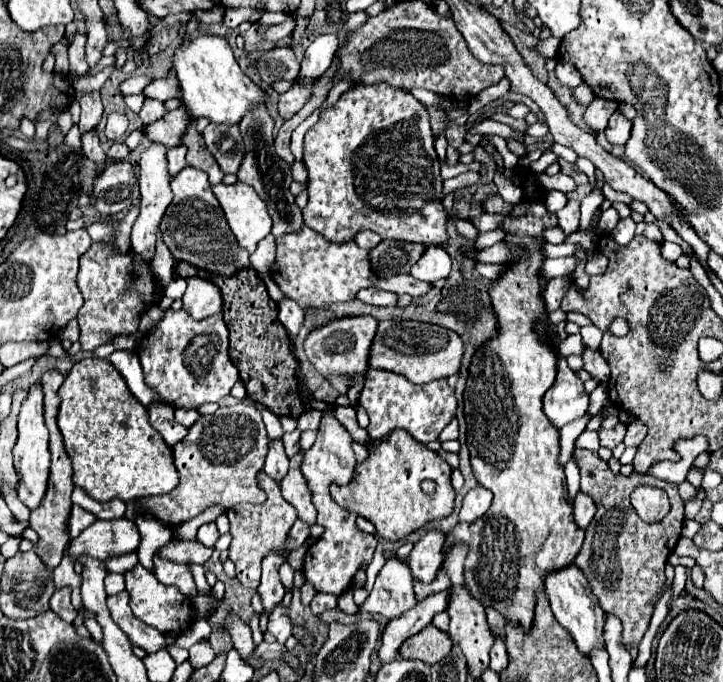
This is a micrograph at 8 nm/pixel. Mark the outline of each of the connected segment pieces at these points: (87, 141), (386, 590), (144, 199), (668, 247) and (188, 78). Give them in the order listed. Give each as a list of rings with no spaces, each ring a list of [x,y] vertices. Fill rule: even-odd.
[[[91,131],[91,135],[83,135],[83,155],[89,157],[99,167],[97,175],[107,167],[107,157],[105,157],[105,151],[101,149],[101,145],[99,145],[97,131]]]
[[[387,559],[375,579],[373,591],[369,593],[365,603],[359,606],[359,612],[347,615],[347,625],[354,624],[361,615],[367,613],[378,614],[387,621],[403,615],[405,611],[417,605],[411,587],[413,587],[413,575],[409,567],[397,559]]]
[[[153,143],[139,161],[139,187],[141,187],[141,203],[139,203],[139,217],[131,231],[131,251],[141,255],[143,261],[151,261],[155,255],[155,233],[159,227],[159,221],[165,213],[165,209],[171,203],[171,187],[169,187],[169,173],[167,173],[167,149],[159,147],[159,143]]]
[[[663,241],[661,243],[661,253],[665,259],[675,261],[681,255],[681,247],[676,243]]]
[[[205,35],[187,45],[181,43],[173,51],[173,69],[177,71],[183,101],[195,117],[209,117],[213,123],[239,123],[249,103],[265,103],[265,91],[239,69],[227,39],[221,35]]]

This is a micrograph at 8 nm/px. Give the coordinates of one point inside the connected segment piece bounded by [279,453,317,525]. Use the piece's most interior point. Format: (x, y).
(294, 488)

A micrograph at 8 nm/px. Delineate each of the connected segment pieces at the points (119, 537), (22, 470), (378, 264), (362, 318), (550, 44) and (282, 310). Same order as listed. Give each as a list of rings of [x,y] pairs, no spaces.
[[[113,519],[113,521],[95,521],[85,531],[79,533],[71,541],[69,553],[79,559],[83,553],[95,559],[109,559],[125,553],[137,551],[141,543],[139,531],[129,519]]]
[[[39,383],[29,387],[29,397],[25,399],[25,403],[21,407],[17,429],[19,429],[19,437],[13,447],[13,465],[19,475],[17,493],[19,493],[19,499],[29,509],[35,509],[43,501],[43,491],[47,491],[47,471],[49,471],[49,449],[47,449],[49,431],[43,423],[43,391],[41,391]]]
[[[381,241],[371,249],[371,265],[379,277],[409,273],[411,265],[419,261],[425,247],[407,241]]]
[[[349,315],[335,319],[327,325],[313,329],[305,339],[305,353],[315,369],[331,381],[339,393],[347,393],[351,383],[351,373],[367,371],[367,351],[371,349],[371,339],[375,337],[377,319],[371,315]]]
[[[549,37],[549,39],[545,39],[545,41],[541,41],[541,43],[537,45],[537,51],[539,51],[541,55],[549,57],[549,59],[555,59],[555,57],[557,57],[557,51],[559,51],[559,43],[561,43],[561,39]]]
[[[281,299],[277,303],[277,307],[279,307],[279,321],[287,329],[291,341],[295,341],[295,337],[301,329],[301,323],[303,323],[303,309],[291,299]]]

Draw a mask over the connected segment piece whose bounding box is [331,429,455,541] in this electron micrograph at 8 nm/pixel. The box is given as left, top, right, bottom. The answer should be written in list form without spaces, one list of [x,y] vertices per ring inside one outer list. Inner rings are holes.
[[[395,429],[387,439],[371,441],[367,451],[369,457],[363,463],[357,463],[349,485],[331,485],[331,497],[347,511],[371,521],[383,539],[397,541],[427,521],[447,517],[453,511],[455,489],[451,487],[451,467],[435,451],[429,451],[423,443],[411,439],[407,431]],[[425,479],[435,481],[433,493],[421,489]]]

